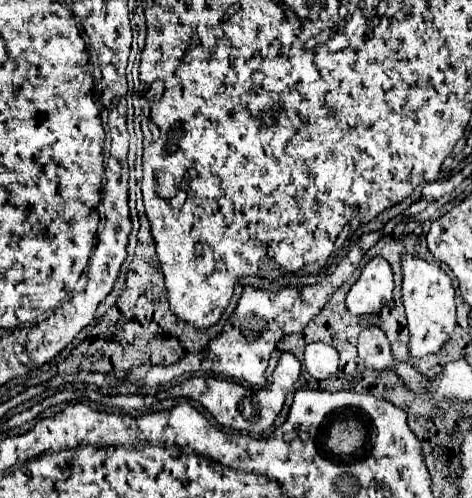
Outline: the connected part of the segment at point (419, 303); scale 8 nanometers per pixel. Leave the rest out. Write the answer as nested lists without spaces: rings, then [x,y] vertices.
[[[408,254],[402,256],[402,272],[404,272],[402,300],[408,318],[408,330],[410,330],[409,356],[412,360],[417,360],[438,352],[452,334],[456,326],[454,286],[448,274],[440,268],[440,264],[424,262]]]

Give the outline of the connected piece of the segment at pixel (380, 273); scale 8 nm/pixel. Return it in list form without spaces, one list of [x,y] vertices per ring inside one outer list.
[[[376,256],[362,270],[356,284],[346,296],[346,306],[352,314],[372,314],[378,312],[386,302],[390,302],[394,290],[394,276],[390,264]]]

